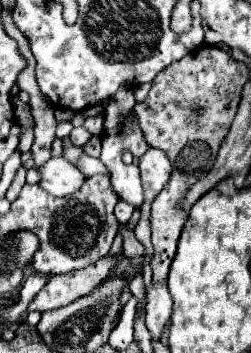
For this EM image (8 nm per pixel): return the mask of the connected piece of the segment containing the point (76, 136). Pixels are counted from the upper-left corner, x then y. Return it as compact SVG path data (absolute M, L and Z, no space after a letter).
M74 127L72 133L70 133L70 143L82 147L82 145L86 145L90 141L90 137L92 135L90 135L90 131L86 127Z

